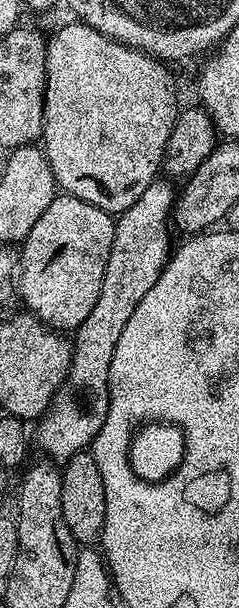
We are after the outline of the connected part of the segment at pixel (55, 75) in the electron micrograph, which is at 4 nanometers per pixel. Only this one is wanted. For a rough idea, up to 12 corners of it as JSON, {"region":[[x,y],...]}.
{"region":[[81,22],[46,45],[54,183],[129,210],[180,111],[157,56]]}

